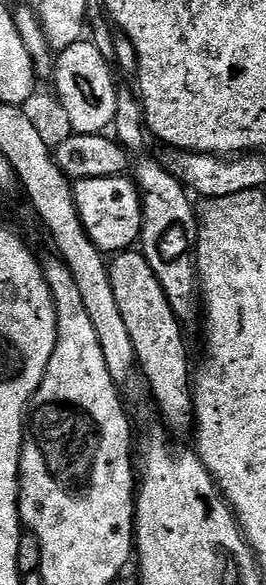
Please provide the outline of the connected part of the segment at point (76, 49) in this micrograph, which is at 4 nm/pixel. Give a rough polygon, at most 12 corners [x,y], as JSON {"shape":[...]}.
{"shape":[[89,40],[58,51],[54,93],[76,134],[121,110],[112,63]]}

